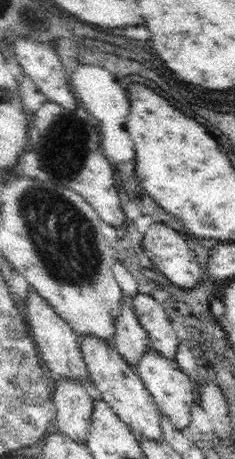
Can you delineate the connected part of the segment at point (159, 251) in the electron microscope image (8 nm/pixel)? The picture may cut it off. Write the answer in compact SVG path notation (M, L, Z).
M153 223L140 240L152 268L162 273L174 286L191 290L200 282L202 268L196 255L188 250L184 238L163 223Z

